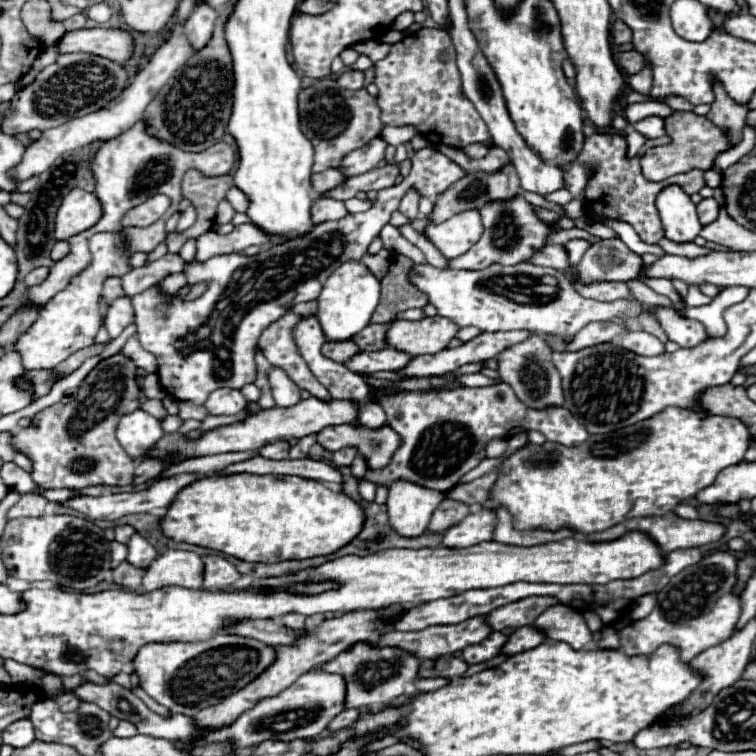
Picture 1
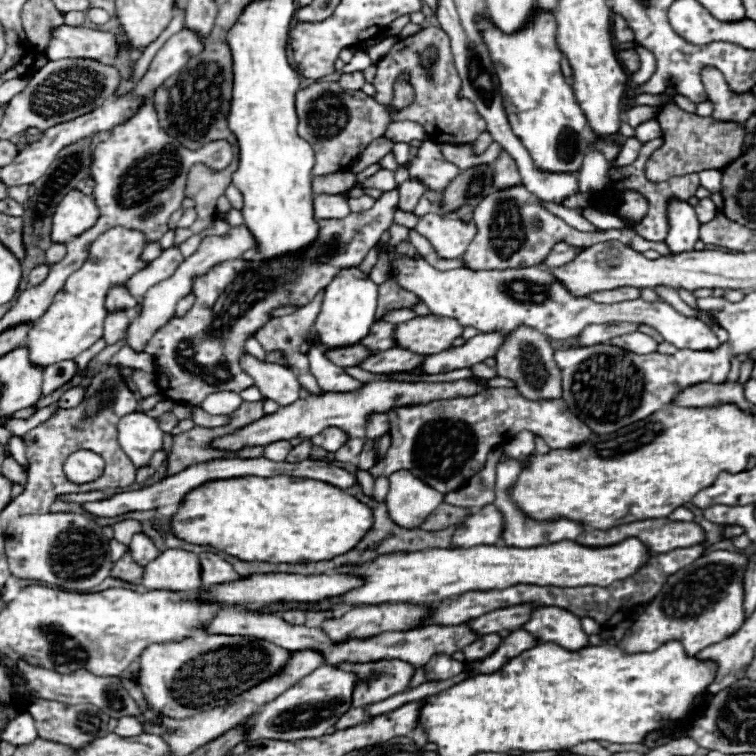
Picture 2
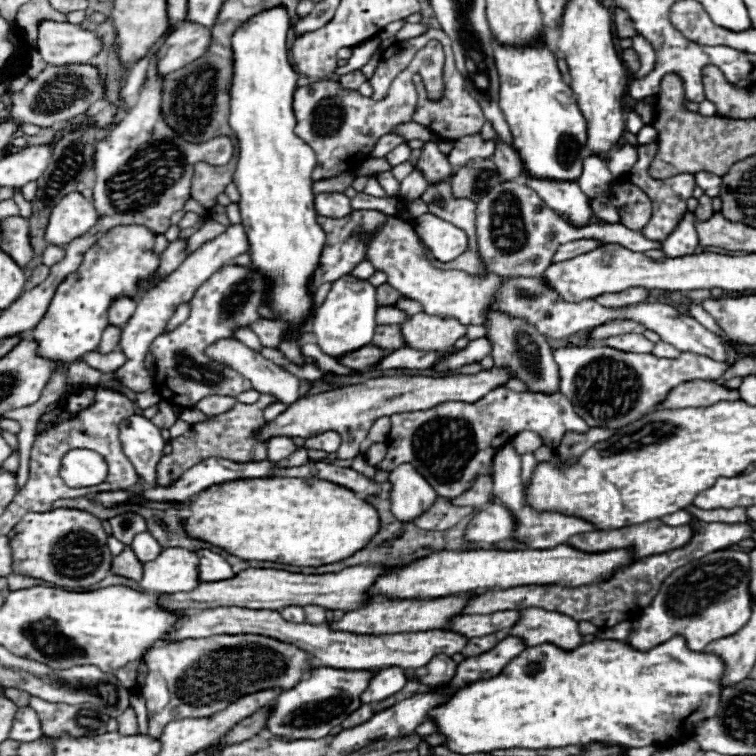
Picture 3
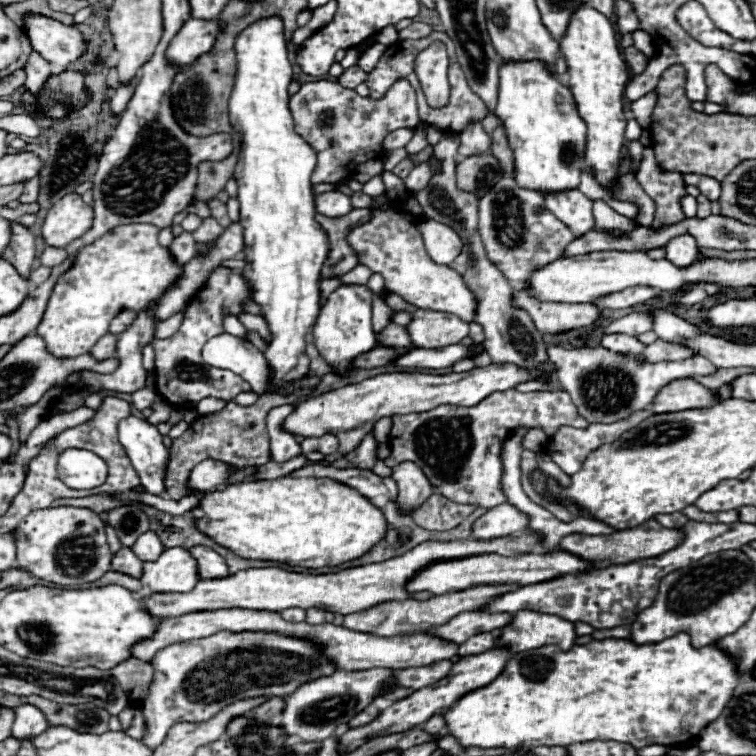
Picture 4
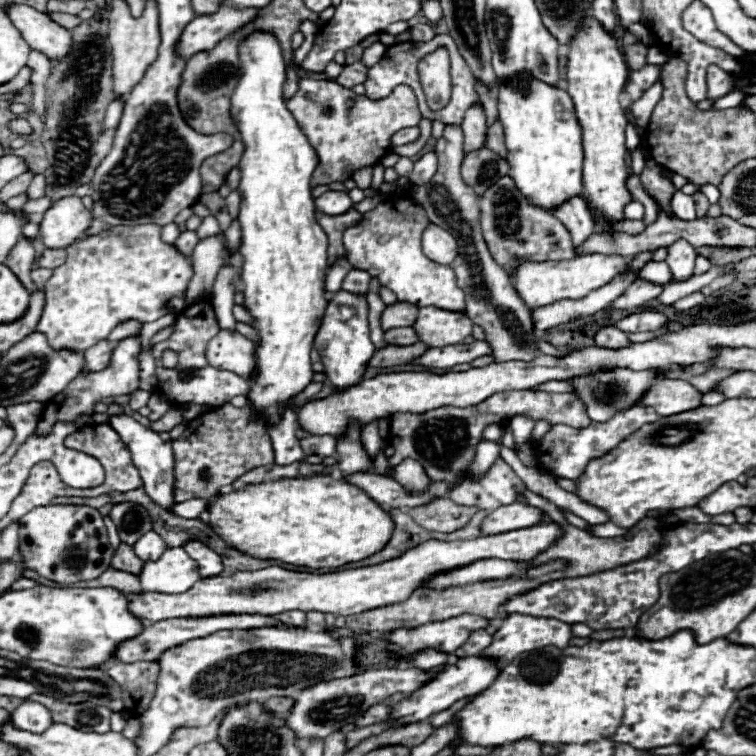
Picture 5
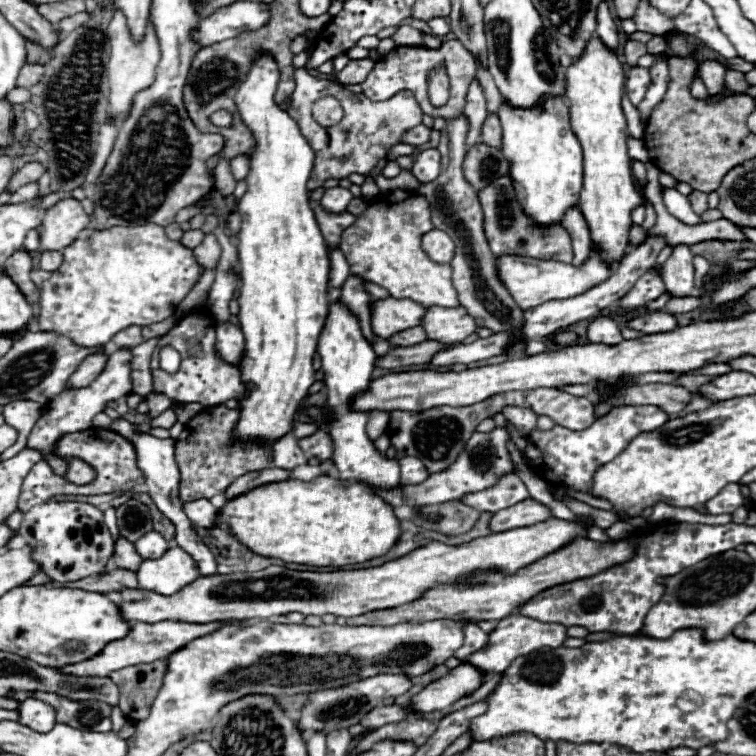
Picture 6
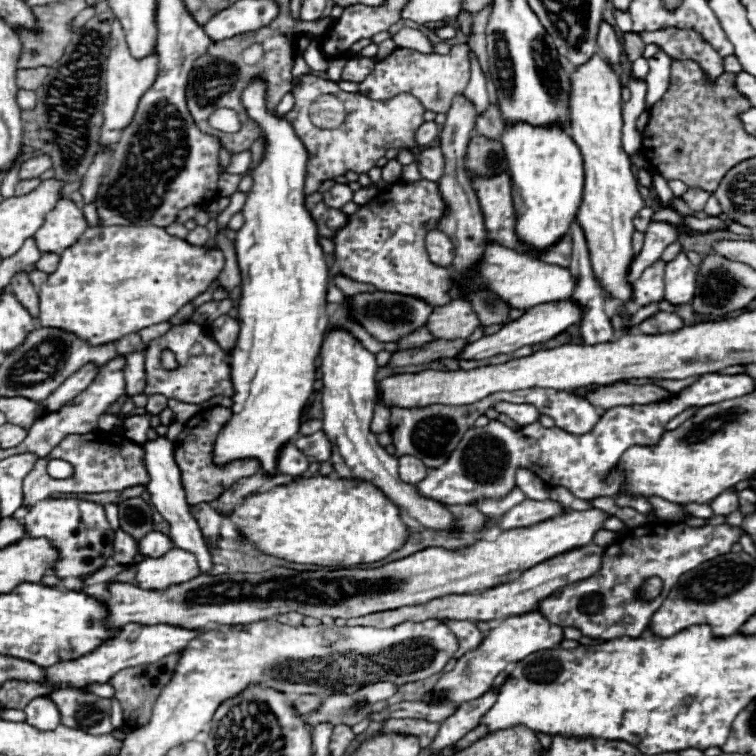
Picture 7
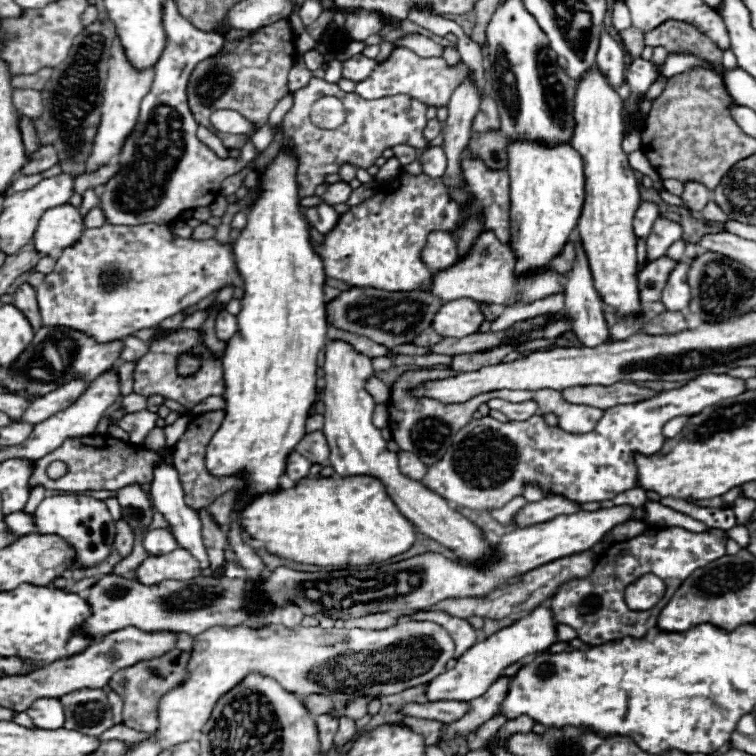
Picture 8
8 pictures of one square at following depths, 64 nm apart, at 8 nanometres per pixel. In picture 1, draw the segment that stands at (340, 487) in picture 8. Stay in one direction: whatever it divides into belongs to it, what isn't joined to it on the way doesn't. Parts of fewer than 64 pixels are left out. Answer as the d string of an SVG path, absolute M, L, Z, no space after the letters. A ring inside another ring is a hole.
M206 476L178 494L162 518L162 532L172 540L214 548L238 560L274 564L334 554L354 540L362 522L366 522L366 514L352 498L336 494L316 480L302 480L300 476Z

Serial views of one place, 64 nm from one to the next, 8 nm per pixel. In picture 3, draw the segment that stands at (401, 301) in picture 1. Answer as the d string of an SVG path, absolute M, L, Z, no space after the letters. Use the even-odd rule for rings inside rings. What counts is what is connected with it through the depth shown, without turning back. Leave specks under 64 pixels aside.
M382 284L382 286L378 288L378 296L376 296L376 300L378 300L380 306L392 306L392 304L396 302L396 298L400 298L400 296L402 296L402 294L400 294L398 290L390 288L388 284Z

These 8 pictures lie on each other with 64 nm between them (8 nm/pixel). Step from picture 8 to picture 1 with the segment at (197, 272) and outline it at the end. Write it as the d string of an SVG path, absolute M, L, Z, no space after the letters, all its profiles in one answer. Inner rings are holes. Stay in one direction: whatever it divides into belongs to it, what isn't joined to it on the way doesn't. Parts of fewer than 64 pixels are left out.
M106 232L106 234L92 236L90 264L80 272L80 276L70 278L68 286L46 304L46 308L38 314L38 320L14 344L14 350L22 352L22 364L26 370L52 368L52 366L60 364L62 360L66 360L70 354L94 344L96 334L102 326L100 296L102 296L104 282L110 276L122 278L126 272L134 270L128 262L130 254L122 252L120 246L122 246L122 238L118 234Z

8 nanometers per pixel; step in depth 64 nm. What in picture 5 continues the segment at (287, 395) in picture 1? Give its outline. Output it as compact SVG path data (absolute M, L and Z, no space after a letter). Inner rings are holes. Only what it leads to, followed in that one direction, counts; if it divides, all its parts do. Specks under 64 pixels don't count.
M220 330L206 348L206 358L212 366L222 370L232 370L242 378L250 378L254 368L254 346L240 332Z

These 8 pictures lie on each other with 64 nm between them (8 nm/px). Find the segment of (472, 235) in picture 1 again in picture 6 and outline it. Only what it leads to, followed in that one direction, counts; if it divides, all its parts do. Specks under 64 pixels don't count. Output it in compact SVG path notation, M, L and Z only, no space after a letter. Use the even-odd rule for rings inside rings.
M430 230L422 236L422 248L430 260L438 264L450 264L454 258L454 242L442 230Z

